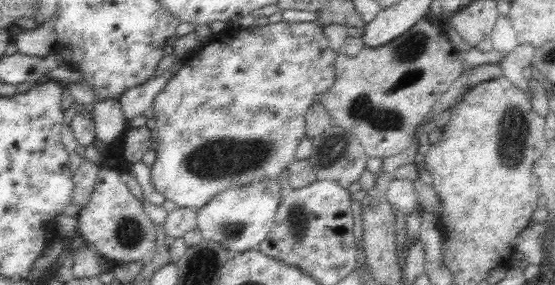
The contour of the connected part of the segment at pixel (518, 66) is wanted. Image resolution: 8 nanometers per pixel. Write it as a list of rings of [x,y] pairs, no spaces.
[[[519,44],[497,63],[502,70],[501,75],[505,76],[511,83],[523,89],[529,98],[531,97],[531,94],[529,94],[529,82],[523,78],[523,70],[530,68],[535,50],[536,49],[531,45]]]

